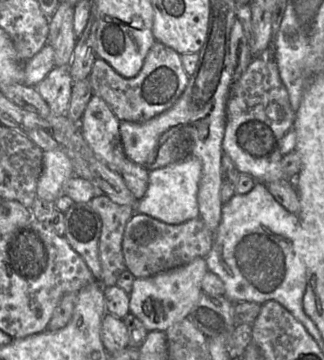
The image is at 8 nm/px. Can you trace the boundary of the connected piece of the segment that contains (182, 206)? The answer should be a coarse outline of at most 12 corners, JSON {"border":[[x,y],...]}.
{"border":[[196,157],[149,171],[135,213],[172,225],[200,217]]}

